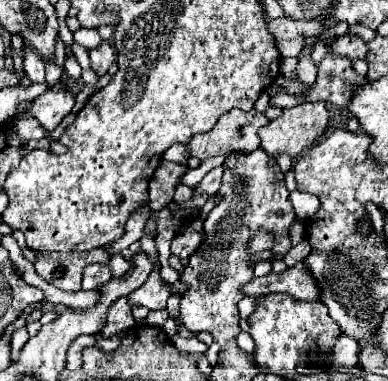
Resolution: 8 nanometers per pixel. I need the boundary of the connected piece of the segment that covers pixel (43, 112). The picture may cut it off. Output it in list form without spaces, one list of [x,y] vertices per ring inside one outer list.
[[[47,90],[31,102],[31,114],[47,132],[53,132],[59,122],[73,110],[75,96],[67,90]]]

